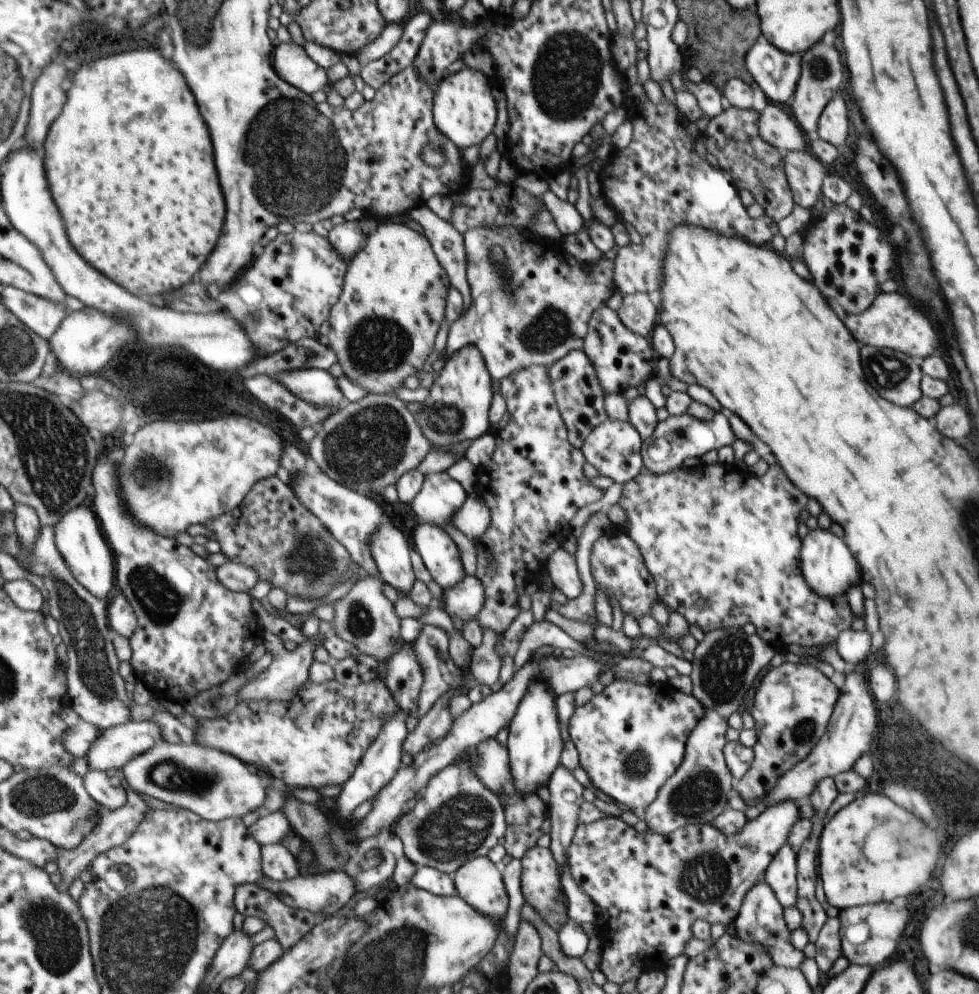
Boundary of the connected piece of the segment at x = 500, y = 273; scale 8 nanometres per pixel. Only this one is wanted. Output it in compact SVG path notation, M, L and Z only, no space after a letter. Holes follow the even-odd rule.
M512 226L506 227L493 227L492 229L477 227L471 230L467 230L466 233L462 234L462 241L464 246L464 251L466 254L466 281L470 288L470 304L468 309L465 309L459 318L456 318L453 323L449 325L446 342L445 342L445 352L446 359L451 353L458 351L461 347L466 345L475 345L478 351L482 354L486 368L491 375L492 380L501 380L507 375L513 374L515 371L526 369L527 367L541 365L545 368L549 368L559 359L562 359L565 355L571 351L579 351L582 348L582 342L587 330L587 323L589 317L597 310L603 306L606 306L608 298L615 293L615 280L614 280L614 262L601 256L594 262L589 268L582 267L576 258L573 258L565 249L561 242L554 242L553 240L542 240L539 239L533 242L526 238L518 238L518 235L525 235L528 230L525 228L515 228ZM498 244L501 250L504 252L504 260L502 265L499 263L494 263L489 259L489 248L491 245Z

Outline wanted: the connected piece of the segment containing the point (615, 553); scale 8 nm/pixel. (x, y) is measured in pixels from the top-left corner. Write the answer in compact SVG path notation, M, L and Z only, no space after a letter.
M608 529L593 543L590 556L590 571L595 582L606 591L607 598L615 596L622 613L629 613L639 620L641 615L649 614L649 606L657 600L657 582L646 568L645 561L637 545L624 532Z

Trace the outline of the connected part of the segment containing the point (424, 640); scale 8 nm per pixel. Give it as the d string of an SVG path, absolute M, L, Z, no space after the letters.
M421 624L417 638L412 642L415 656L422 669L422 686L418 694L417 718L422 717L433 706L435 700L443 695L446 690L463 686L462 672L458 669L448 653L449 634L443 629L433 625Z

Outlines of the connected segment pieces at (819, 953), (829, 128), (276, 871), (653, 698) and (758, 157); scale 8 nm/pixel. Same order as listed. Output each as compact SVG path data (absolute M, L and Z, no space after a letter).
M838 917L828 918L814 940L815 962L824 977L831 965L842 955L839 936L840 922Z
M841 92L834 94L834 98L826 104L818 120L817 136L832 144L836 149L843 145L847 138L849 122L847 122L847 106L843 102Z
M281 842L262 846L264 873L273 880L286 881L300 875L296 856Z
M613 680L589 702L575 707L566 727L570 741L578 752L578 766L587 774L591 786L611 797L615 803L625 806L641 821L661 785L681 764L687 737L703 718L704 712L693 695L683 694L671 684L654 688L651 683L640 686Z
M729 107L710 118L701 134L707 153L717 159L718 168L727 171L735 188L750 192L773 222L787 216L793 208L793 197L787 184L786 171L782 167L782 152L767 144L757 133L758 112L751 109Z

